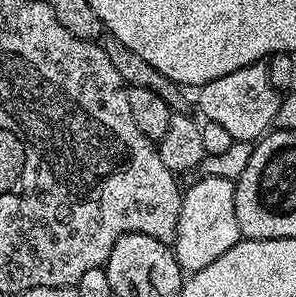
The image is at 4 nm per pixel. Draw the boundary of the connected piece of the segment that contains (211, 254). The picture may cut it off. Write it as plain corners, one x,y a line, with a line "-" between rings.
200,176
197,179
197,182
189,190
183,191
178,212
174,253
181,271
184,272
195,272
206,268
206,264
214,264
214,260
218,260
218,256
230,252
230,248
234,248
234,244
241,241
242,238
236,215
236,183
225,178
207,176

